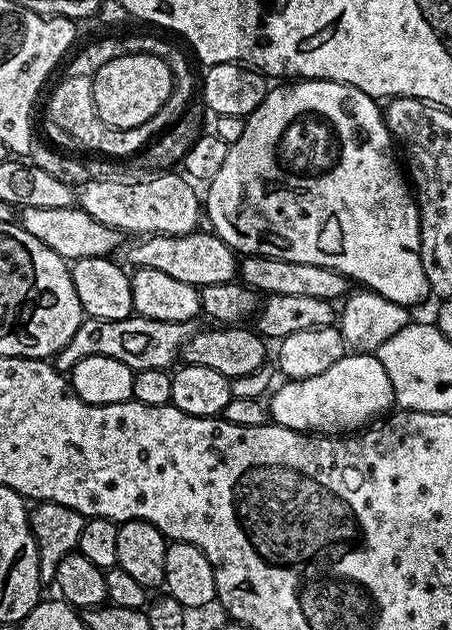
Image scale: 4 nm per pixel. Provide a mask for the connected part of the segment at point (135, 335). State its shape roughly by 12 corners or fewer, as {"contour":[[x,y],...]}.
{"contour":[[85,317],[54,356],[114,357],[134,373],[168,369],[195,322]]}

